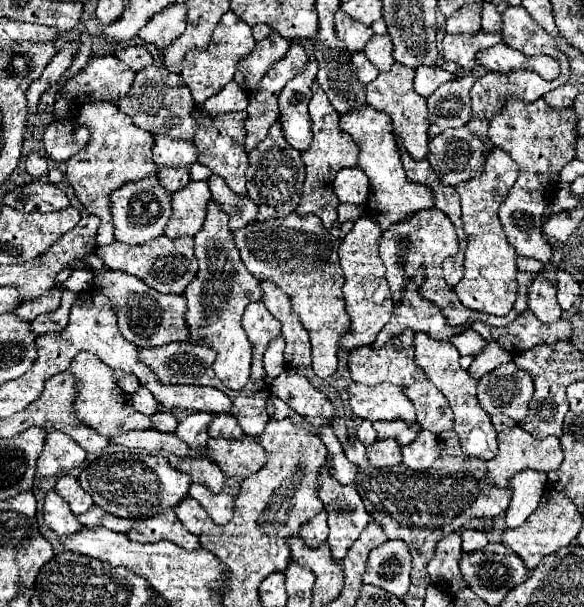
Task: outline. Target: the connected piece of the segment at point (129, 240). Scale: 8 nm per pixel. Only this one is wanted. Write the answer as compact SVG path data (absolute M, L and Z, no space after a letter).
M155 173L133 183L125 183L121 189L111 193L111 215L113 215L113 225L115 225L115 239L121 243L143 245L163 235L171 213L173 213L171 193L163 189Z

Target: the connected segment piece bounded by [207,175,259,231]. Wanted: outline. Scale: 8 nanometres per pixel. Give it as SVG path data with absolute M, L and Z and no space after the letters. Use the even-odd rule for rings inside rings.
M211 175L209 177L209 189L213 193L213 199L223 207L223 211L229 215L229 227L231 231L235 229L241 229L245 227L247 223L253 223L257 221L257 205L255 201L251 201L249 197L245 195L237 195L237 193L231 193L229 185L221 179L221 177L215 177Z

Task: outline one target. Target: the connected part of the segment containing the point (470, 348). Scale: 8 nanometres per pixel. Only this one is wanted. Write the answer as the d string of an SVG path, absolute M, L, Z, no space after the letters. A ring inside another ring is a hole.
M465 329L463 333L451 337L451 343L463 355L475 355L475 353L479 353L485 347L485 339L477 331L473 331L473 329Z

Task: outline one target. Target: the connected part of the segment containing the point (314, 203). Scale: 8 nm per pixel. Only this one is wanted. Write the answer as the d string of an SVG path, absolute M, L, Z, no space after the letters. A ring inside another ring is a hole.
M317 81L313 83L313 97L309 101L309 115L311 115L311 127L313 127L313 141L311 141L311 147L305 153L301 153L303 163L307 167L307 179L303 185L297 213L299 215L315 213L323 221L325 229L331 229L333 223L337 221L337 205L339 205L339 199L335 197L335 191L333 191L333 179L335 179L339 169L357 165L359 149L355 145L355 141L339 129L339 113L333 109L333 105L329 103L327 95L317 85Z

